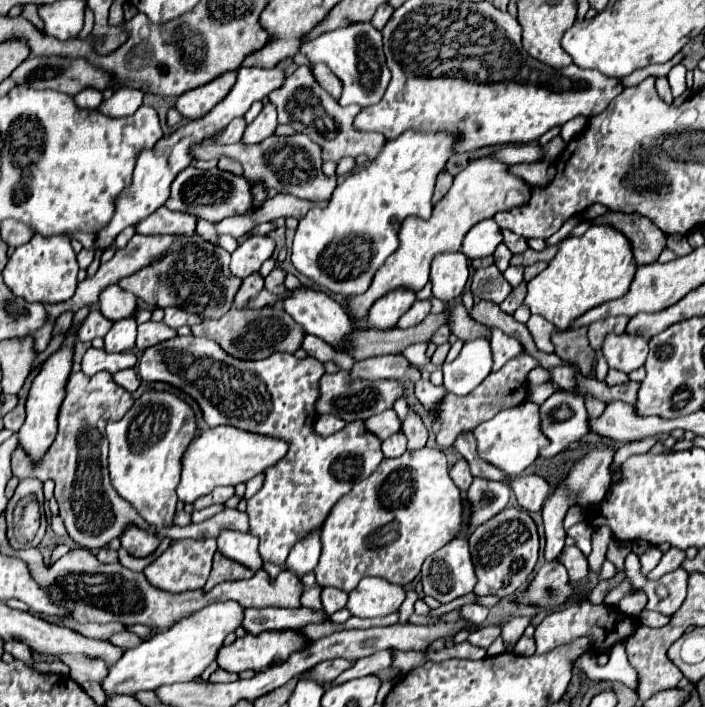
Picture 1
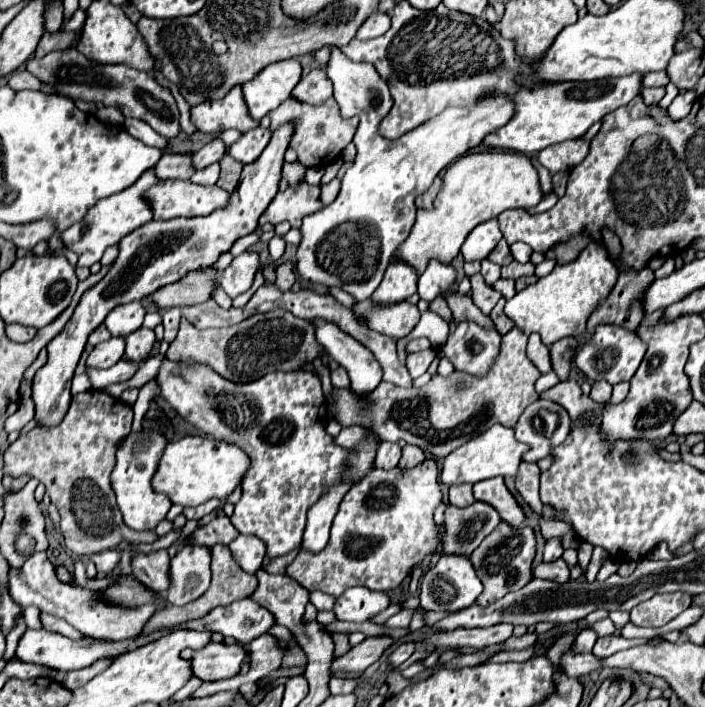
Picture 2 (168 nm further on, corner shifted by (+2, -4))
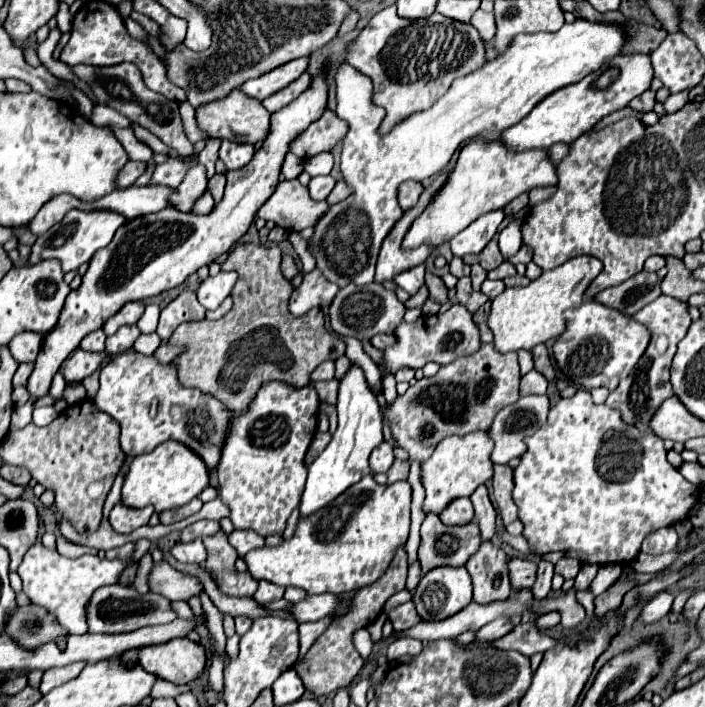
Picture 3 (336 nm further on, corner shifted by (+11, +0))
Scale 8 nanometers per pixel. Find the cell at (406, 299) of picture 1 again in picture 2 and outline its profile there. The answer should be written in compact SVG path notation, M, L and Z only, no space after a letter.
M395 256L393 262L389 264L389 270L385 272L385 278L383 278L381 286L375 290L373 300L377 304L403 302L405 298L415 294L417 278L419 278L419 274L409 264L399 262L399 258Z

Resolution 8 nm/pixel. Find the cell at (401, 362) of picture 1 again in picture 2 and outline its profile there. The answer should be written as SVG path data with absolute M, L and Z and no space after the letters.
M341 366L331 370L331 384L333 384L333 388L347 388L349 386L349 376Z

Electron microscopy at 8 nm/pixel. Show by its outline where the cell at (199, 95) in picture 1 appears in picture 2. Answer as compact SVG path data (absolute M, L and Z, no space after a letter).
M235 86L225 98L205 102L191 108L191 120L199 132L217 134L227 128L235 128L239 132L249 132L259 126L257 120L251 118L241 86Z

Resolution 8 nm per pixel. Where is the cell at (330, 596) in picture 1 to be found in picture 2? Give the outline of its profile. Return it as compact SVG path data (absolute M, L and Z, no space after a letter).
M311 592L309 594L309 602L317 608L317 610L331 610L331 606L335 604L333 596L327 596L325 592Z

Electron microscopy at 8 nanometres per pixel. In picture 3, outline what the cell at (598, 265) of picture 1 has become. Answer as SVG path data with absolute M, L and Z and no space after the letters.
M584 254L564 262L558 268L542 272L542 276L532 280L528 286L506 288L498 298L494 298L488 318L488 326L494 332L494 346L500 352L520 348L532 350L536 344L558 338L566 330L564 312L584 302L584 292L588 290L592 280L600 274L600 268L602 262L598 258Z

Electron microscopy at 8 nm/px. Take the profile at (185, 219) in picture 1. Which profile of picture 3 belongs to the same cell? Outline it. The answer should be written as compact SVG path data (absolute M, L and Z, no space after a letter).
M318 76L312 80L312 86L300 94L300 98L274 112L268 138L256 150L248 166L228 172L226 192L222 200L214 204L210 214L198 216L176 208L166 208L158 214L146 214L144 218L134 218L132 222L128 220L120 226L112 242L92 256L90 268L82 276L82 284L68 294L56 326L48 332L48 336L44 336L34 372L26 386L30 396L46 396L54 374L60 370L70 352L78 348L80 340L96 328L102 328L102 324L126 302L152 298L164 290L180 286L200 266L208 266L218 256L226 254L234 242L248 232L256 210L268 200L268 196L272 196L272 190L276 188L280 168L288 152L288 142L292 142L300 130L306 130L324 112L326 98L326 84Z

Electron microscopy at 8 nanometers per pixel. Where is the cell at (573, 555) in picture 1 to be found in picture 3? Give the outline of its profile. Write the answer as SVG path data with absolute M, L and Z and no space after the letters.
M512 558L510 560L510 578L512 578L512 590L520 590L520 586L532 586L536 582L538 566L532 560Z

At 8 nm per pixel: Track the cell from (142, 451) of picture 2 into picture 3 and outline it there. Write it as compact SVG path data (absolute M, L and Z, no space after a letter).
M122 500L118 504L114 504L112 512L110 512L110 524L116 532L120 534L128 534L144 524L148 524L150 516L154 514L154 506L146 506L146 508L130 508L126 504L122 504Z

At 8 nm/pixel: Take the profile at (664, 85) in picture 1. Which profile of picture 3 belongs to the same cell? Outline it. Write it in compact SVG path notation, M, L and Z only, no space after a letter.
M646 90L646 92L642 92L638 98L634 98L632 102L630 102L630 106L634 108L634 110L652 110L654 108L654 98L656 98L656 92L654 90Z

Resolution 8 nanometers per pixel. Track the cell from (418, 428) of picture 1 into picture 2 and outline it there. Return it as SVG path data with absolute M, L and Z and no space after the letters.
M405 446L401 462L399 462L399 468L413 468L413 466L421 464L423 460L425 460L425 454L421 452L421 448L417 448L417 446Z

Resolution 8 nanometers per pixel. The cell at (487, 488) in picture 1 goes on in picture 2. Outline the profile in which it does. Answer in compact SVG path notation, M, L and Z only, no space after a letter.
M475 502L467 508L447 508L443 520L443 554L469 556L497 528L499 514L485 502Z

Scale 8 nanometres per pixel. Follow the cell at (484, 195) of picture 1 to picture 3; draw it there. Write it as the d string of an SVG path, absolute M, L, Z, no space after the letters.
M472 140L460 150L446 184L432 196L430 204L408 228L408 234L402 240L402 250L412 250L422 244L438 248L478 216L506 208L522 192L530 192L532 188L540 186L552 186L556 182L556 168L548 160L546 150L510 152L500 144L500 140Z

